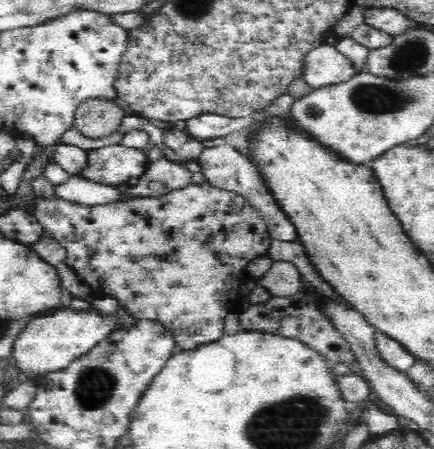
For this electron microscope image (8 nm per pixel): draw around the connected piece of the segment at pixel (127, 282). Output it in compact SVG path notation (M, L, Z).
M210 183L208 185L192 184L157 196L122 197L109 202L104 203L104 205L83 205L82 203L62 200L58 197L53 199L38 198L32 207L34 208L32 213L36 216L38 222L52 233L57 242L64 248L66 252L65 264L74 272L75 277L91 291L93 297L98 297L98 299L112 297L112 299L116 299L118 307L124 309L132 319L159 323L173 335L178 351L190 351L196 347L212 344L220 339L224 335L223 325L226 315L230 313L230 306L240 299L238 290L247 278L246 266L253 259L266 255L270 240L272 240L268 235L265 223L259 218L258 212L248 206L238 194L218 189Z

